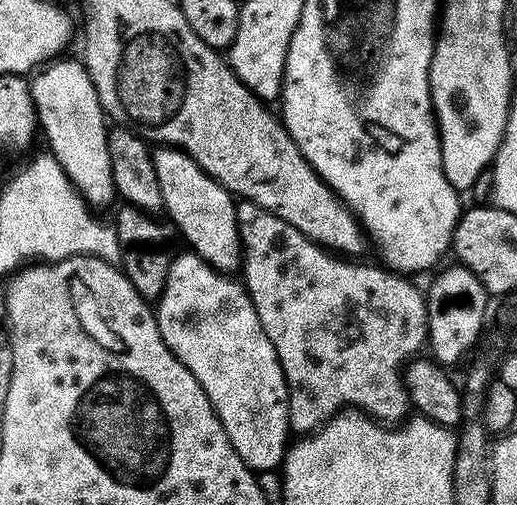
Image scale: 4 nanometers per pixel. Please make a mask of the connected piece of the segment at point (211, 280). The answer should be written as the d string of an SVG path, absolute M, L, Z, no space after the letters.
M186 250L183 256L182 253L175 255L168 270L166 288L156 301L156 315L158 329L168 350L172 350L172 354L176 354L176 358L192 370L204 394L208 394L236 454L240 454L242 461L255 474L270 472L273 468L275 471L286 458L288 441L292 436L288 390L276 350L272 350L272 342L268 342L268 334L264 334L264 326L260 326L260 318L245 287L233 275L219 272L194 251Z

